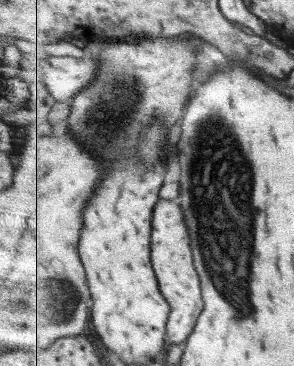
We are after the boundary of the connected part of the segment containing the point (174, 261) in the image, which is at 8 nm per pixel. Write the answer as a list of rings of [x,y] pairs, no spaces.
[[[161,199],[154,208],[152,239],[153,268],[156,271],[161,292],[170,302],[170,315],[167,322],[168,344],[184,345],[189,341],[197,325],[198,318],[205,310],[205,300],[201,290],[201,276],[197,272],[192,247],[190,247],[190,232],[186,223],[185,211],[178,200]]]

